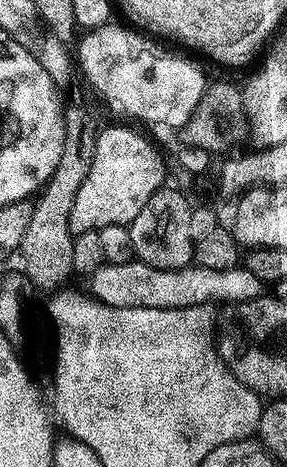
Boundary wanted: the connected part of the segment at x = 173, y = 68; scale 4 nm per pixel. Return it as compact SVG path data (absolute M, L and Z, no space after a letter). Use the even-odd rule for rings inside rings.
M108 25L98 27L86 32L87 39L79 43L79 55L77 51L77 63L87 74L87 79L112 103L120 107L127 115L140 119L143 123L160 123L163 127L175 127L182 129L193 117L198 108L202 95L206 93L209 84L208 77L203 76L203 71L191 59L182 59L163 47L158 47L154 38L140 33L138 30L130 31L127 27L115 27Z

